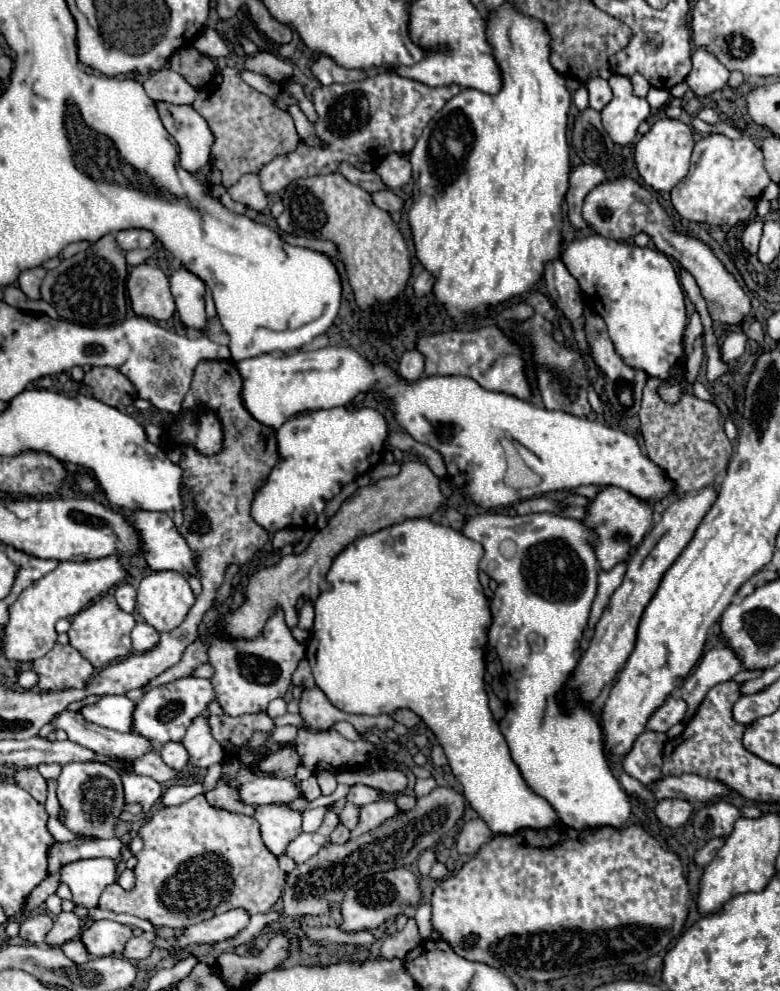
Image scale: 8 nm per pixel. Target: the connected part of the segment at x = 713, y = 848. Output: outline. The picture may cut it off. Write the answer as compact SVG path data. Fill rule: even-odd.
M713 838L713 840L709 840L701 850L695 852L695 856L693 856L695 864L697 864L699 868L707 866L707 864L715 858L715 854L717 854L717 850L723 846L723 842L725 842L723 838Z

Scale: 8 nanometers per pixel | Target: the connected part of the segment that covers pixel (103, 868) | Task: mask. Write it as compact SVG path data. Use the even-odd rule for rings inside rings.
M111 858L77 860L63 866L63 884L71 888L77 906L95 908L105 886L117 880L117 862Z

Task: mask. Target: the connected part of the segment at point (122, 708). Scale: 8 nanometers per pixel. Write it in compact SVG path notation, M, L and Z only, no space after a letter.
M103 696L95 704L87 704L79 714L97 726L105 726L117 732L131 732L131 716L135 702L127 696Z

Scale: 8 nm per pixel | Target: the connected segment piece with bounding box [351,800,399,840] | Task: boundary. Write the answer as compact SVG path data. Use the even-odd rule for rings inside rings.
M381 800L381 802L373 802L361 808L361 816L359 816L359 824L351 830L351 840L359 838L361 834L373 830L375 826L379 826L385 818L395 816L399 810L395 806L395 802L391 800Z

